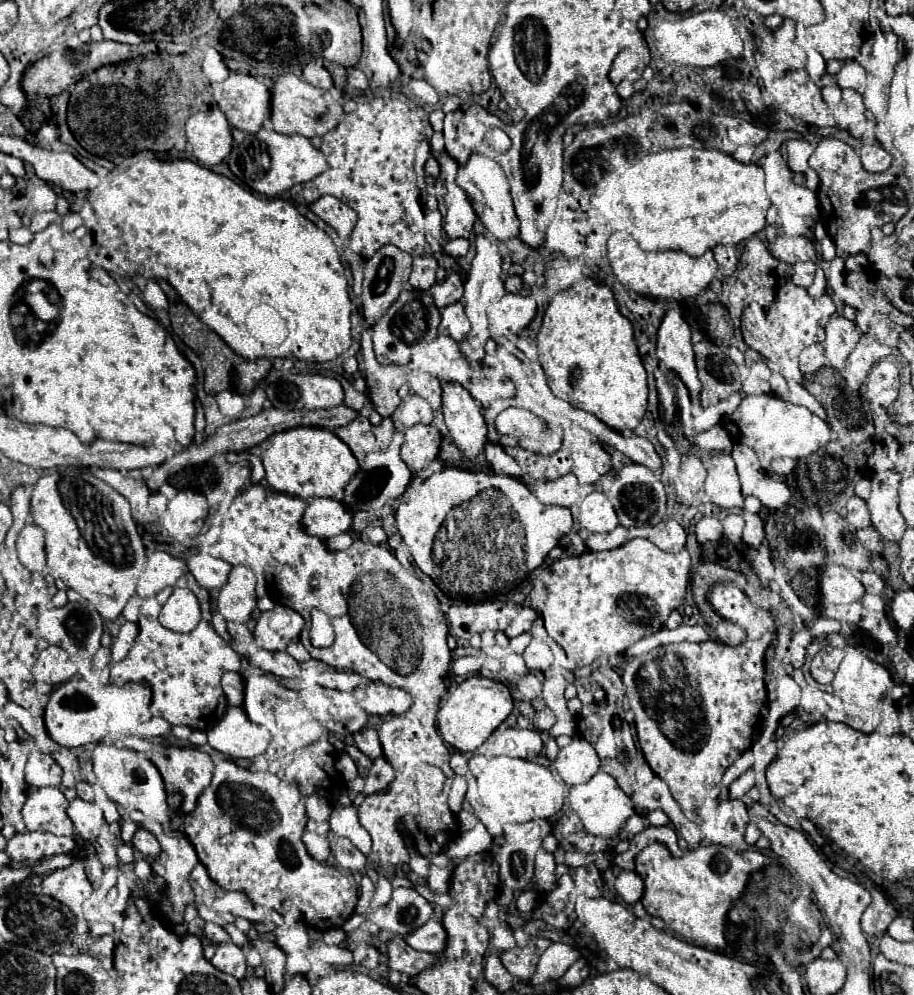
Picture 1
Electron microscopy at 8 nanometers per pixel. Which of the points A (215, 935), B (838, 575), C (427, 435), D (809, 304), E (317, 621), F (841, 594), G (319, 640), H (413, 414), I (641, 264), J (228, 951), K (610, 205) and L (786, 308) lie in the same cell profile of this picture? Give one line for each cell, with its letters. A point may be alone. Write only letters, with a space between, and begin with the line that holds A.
A
B F
C
D L
E G
H
I
J
K

